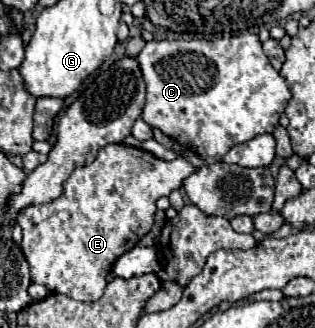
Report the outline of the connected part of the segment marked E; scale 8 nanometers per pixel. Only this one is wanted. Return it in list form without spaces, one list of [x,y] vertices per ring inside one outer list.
[[[122,143],[106,145],[98,151],[90,165],[74,169],[74,173],[64,181],[62,195],[54,201],[42,205],[28,205],[16,217],[22,227],[22,251],[30,263],[30,273],[34,283],[46,285],[50,291],[64,293],[78,301],[94,301],[102,295],[106,287],[106,275],[112,263],[126,251],[130,251],[154,225],[156,199],[170,195],[172,189],[180,189],[182,181],[194,173],[194,165],[184,157],[174,161],[162,161],[140,147],[130,147]]]

